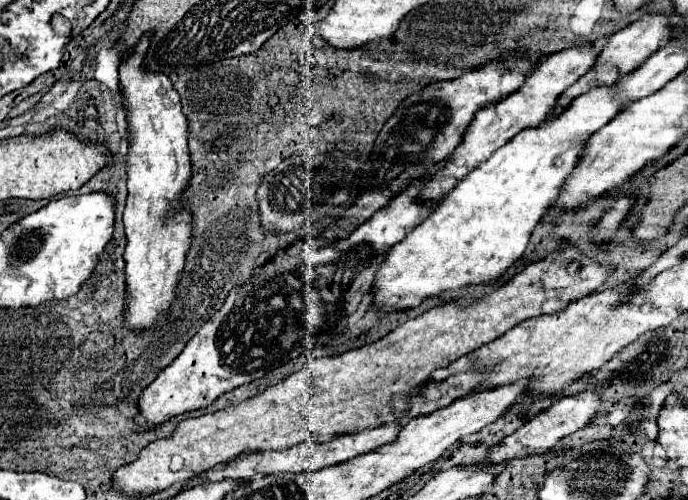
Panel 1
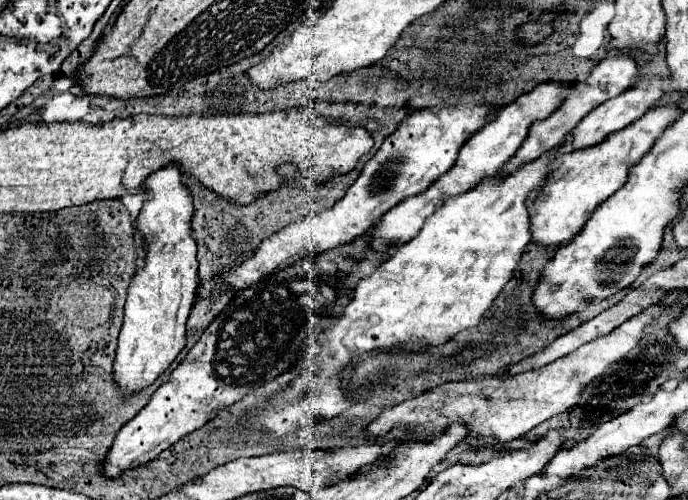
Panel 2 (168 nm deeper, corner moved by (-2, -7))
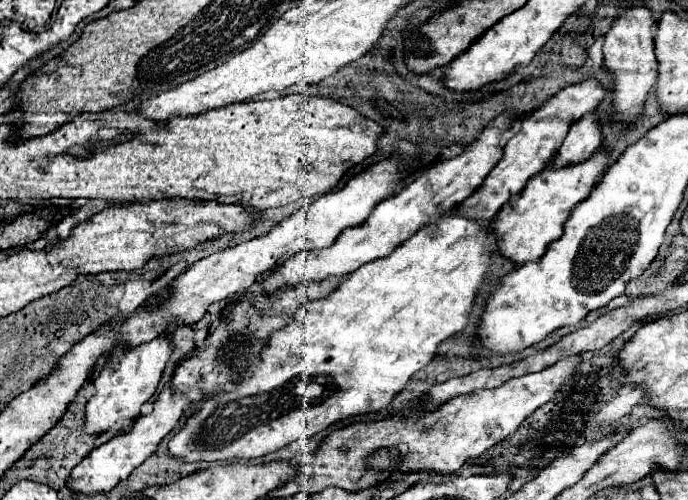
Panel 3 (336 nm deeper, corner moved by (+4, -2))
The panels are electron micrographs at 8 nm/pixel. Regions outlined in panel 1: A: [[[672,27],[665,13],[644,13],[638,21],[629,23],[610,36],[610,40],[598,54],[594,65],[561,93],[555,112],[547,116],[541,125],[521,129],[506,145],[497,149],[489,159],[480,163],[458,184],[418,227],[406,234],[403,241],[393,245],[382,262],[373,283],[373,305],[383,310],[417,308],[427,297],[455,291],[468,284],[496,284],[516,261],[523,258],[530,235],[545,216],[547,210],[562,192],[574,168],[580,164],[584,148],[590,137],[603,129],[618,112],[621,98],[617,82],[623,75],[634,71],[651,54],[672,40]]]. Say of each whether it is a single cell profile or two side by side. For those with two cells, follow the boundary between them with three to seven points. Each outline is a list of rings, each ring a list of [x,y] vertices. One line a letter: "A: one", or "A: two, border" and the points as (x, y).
A: two, border (616, 84), (597, 84), (579, 94), (561, 111), (554, 113)

